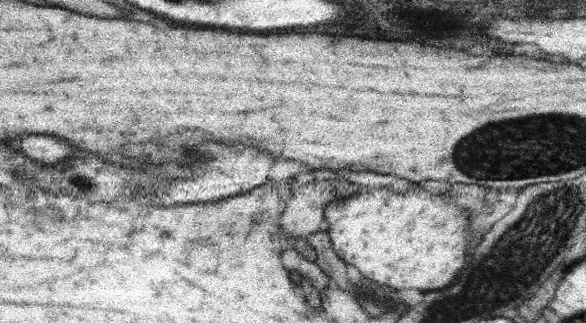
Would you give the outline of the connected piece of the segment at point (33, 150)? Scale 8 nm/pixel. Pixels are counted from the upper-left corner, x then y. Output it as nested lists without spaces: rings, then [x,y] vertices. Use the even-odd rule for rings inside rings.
[[[28,134],[20,140],[20,150],[24,154],[28,154],[28,158],[37,163],[41,167],[54,166],[58,164],[62,158],[77,158],[83,155],[80,150],[72,145],[66,145],[58,138],[50,138],[50,136],[36,136],[36,134]]]

